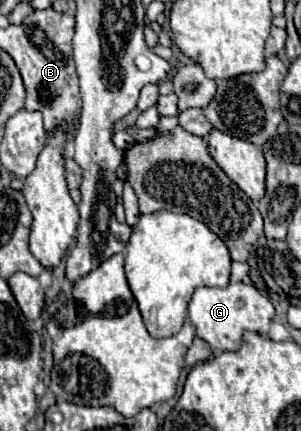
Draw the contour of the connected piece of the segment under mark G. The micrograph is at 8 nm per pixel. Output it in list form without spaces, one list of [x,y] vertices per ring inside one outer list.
[[[229,283],[225,289],[219,287],[195,289],[189,303],[189,317],[197,329],[197,337],[207,341],[213,351],[235,351],[241,347],[243,331],[255,331],[259,335],[267,335],[269,325],[275,317],[275,307],[253,285]]]

